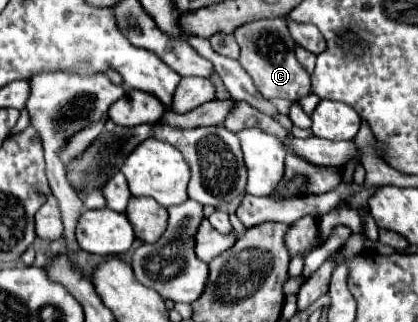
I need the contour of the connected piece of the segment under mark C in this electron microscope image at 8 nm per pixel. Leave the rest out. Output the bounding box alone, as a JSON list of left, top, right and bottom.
[235,18,311,102]

